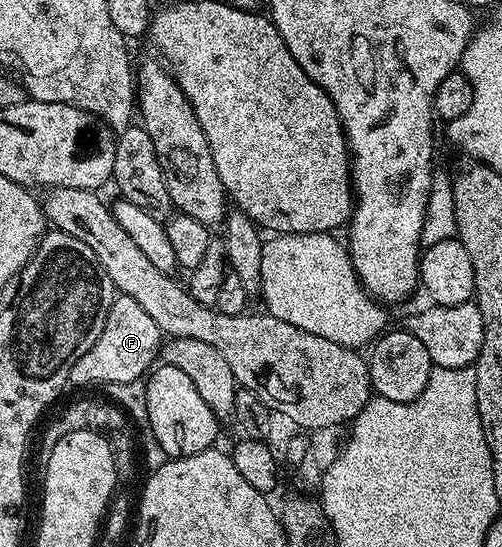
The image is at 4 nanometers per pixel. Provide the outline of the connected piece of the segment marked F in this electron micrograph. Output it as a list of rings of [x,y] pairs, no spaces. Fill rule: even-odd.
[[[124,295],[114,296],[99,339],[95,339],[91,351],[87,351],[87,355],[83,355],[83,359],[71,367],[69,385],[101,387],[109,383],[131,383],[132,380],[142,379],[154,368],[162,349],[163,334],[155,319],[151,319],[151,315],[147,315],[147,311],[143,311],[135,299]]]

